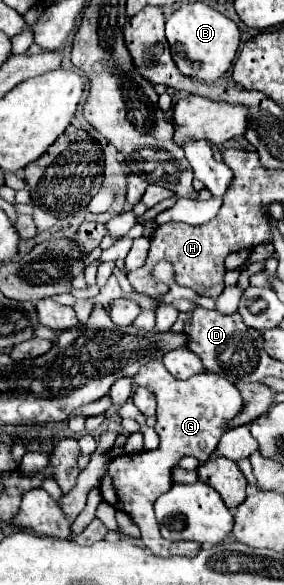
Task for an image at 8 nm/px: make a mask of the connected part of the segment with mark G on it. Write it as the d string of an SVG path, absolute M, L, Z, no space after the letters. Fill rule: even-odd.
M150 361L142 365L134 381L138 385L150 387L154 395L158 397L154 431L160 437L160 445L154 451L140 451L140 453L122 455L122 457L112 459L108 463L108 473L104 475L104 481L100 485L102 499L132 517L132 521L142 531L142 543L156 557L172 557L172 555L194 557L200 551L200 543L196 541L176 541L174 543L174 541L162 539L152 505L162 493L166 493L172 487L170 473L182 457L192 455L202 461L210 459L222 433L226 431L226 423L240 413L242 397L230 381L226 381L224 377L216 373L200 373L186 381L174 379L168 373L168 369L162 365L162 361ZM166 425L168 425L168 433L164 433Z

